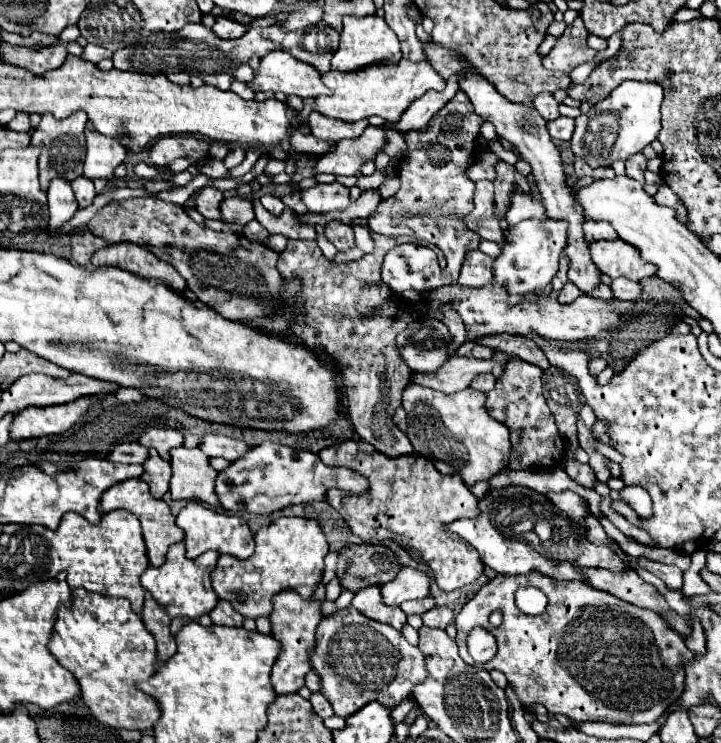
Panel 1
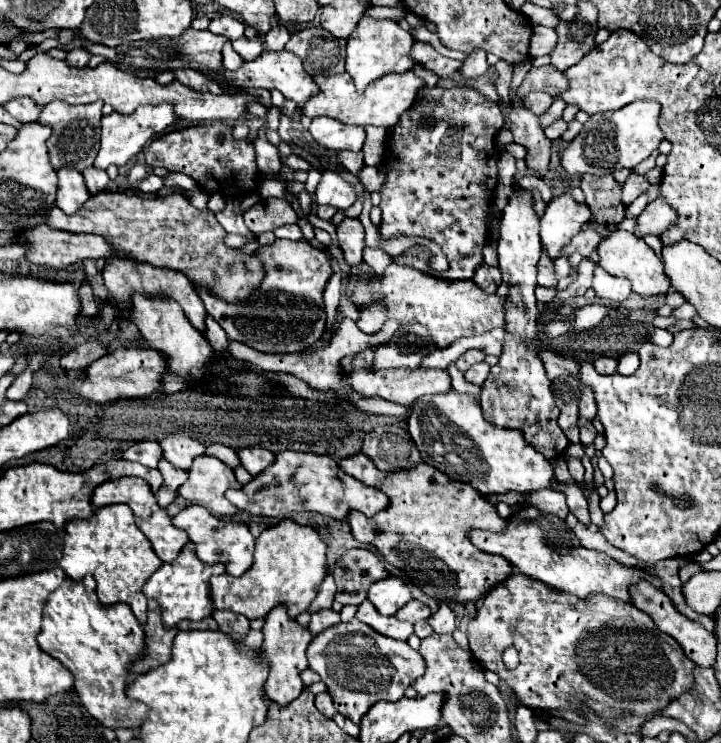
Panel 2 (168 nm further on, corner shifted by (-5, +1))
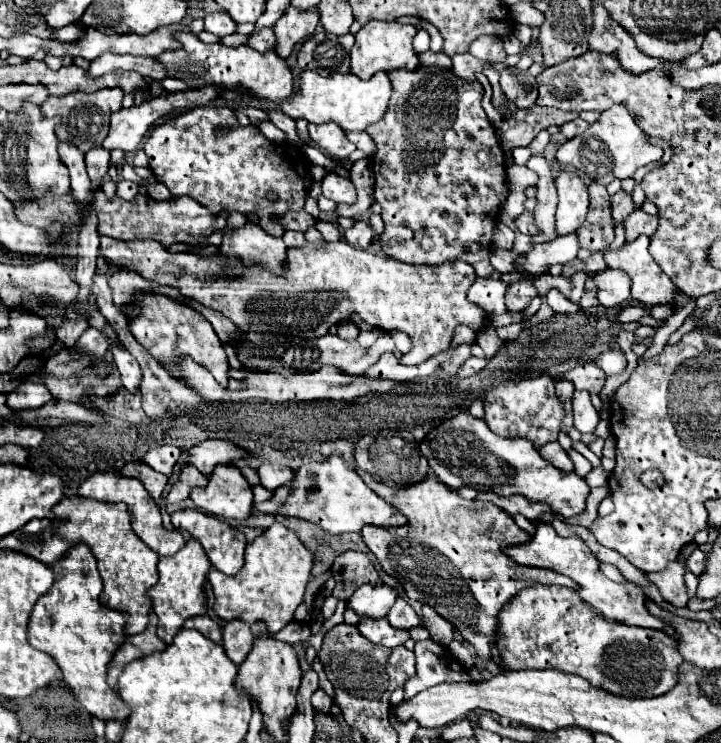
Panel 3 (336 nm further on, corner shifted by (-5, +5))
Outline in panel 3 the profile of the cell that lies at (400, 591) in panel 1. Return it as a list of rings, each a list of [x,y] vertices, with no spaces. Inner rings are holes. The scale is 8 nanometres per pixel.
[[[366,584],[366,586],[360,586],[354,596],[348,598],[346,608],[356,612],[360,618],[378,620],[378,618],[384,618],[388,614],[388,610],[392,608],[396,598],[398,598],[398,594],[390,586]]]

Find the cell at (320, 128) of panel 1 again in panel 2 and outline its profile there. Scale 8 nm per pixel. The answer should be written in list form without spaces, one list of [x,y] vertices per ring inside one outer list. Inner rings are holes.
[[[312,118],[310,134],[314,140],[334,152],[340,150],[362,150],[362,144],[366,140],[366,128],[364,126],[346,126],[344,122],[332,120],[332,118]]]

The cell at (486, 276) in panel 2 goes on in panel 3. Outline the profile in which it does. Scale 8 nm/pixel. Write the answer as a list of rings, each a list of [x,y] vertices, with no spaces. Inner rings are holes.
[[[476,278],[476,282],[468,290],[468,298],[476,306],[482,306],[486,314],[504,314],[506,312],[504,292],[506,292],[506,284],[502,280]]]

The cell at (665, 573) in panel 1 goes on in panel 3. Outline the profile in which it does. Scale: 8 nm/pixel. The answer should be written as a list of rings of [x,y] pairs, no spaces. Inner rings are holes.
[[[694,550],[692,552],[692,556],[688,558],[688,568],[692,570],[692,574],[696,574],[696,576],[700,576],[700,572],[702,572],[702,568],[704,568],[704,552],[702,550]]]

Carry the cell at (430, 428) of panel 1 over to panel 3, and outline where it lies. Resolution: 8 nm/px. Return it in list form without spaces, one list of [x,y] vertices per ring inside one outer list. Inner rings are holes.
[[[460,410],[454,418],[444,420],[434,428],[420,444],[420,452],[426,456],[432,474],[450,488],[470,486],[478,492],[494,494],[522,494],[532,502],[548,504],[562,518],[572,518],[584,510],[584,502],[590,494],[590,486],[576,472],[562,472],[540,458],[540,452],[524,438],[500,438],[484,420],[474,418],[466,410]]]

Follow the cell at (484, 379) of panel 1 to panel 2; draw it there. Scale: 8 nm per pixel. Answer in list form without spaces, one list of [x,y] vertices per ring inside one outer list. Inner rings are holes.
[[[480,362],[480,364],[474,364],[474,366],[464,374],[464,378],[466,378],[468,382],[476,384],[476,386],[482,386],[482,382],[484,382],[484,378],[486,378],[488,372],[490,372],[490,366],[488,366],[486,362]]]

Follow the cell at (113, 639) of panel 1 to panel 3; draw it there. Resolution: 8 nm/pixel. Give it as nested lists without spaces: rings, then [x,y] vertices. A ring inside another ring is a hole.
[[[82,542],[72,546],[58,562],[50,564],[54,572],[52,588],[38,598],[28,620],[28,642],[54,658],[64,674],[64,682],[76,694],[76,700],[100,720],[126,720],[130,708],[124,700],[106,684],[108,662],[114,652],[124,644],[126,614],[102,606],[98,595],[102,591],[102,578],[97,569],[96,558]]]

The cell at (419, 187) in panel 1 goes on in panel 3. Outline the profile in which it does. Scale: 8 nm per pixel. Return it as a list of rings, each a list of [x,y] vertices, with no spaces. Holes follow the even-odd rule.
[[[420,66],[412,72],[408,70],[390,70],[388,78],[392,82],[392,98],[390,98],[390,106],[386,110],[386,114],[380,118],[380,122],[374,122],[374,126],[368,126],[366,132],[370,134],[370,138],[376,142],[378,150],[376,154],[370,158],[370,168],[374,172],[374,198],[376,202],[382,206],[382,220],[386,224],[384,234],[380,234],[380,250],[384,256],[390,256],[394,260],[400,262],[410,262],[410,264],[430,264],[430,266],[438,266],[446,260],[464,260],[468,264],[474,266],[478,276],[490,276],[494,272],[492,264],[490,264],[490,240],[494,234],[494,226],[496,226],[496,216],[502,208],[502,204],[508,198],[508,184],[506,184],[506,164],[504,164],[504,152],[500,148],[500,142],[496,138],[496,130],[490,124],[490,120],[486,118],[484,108],[480,106],[482,96],[484,96],[484,88],[482,84],[476,80],[474,82],[464,82],[460,84],[454,76],[454,72],[450,68],[438,68],[438,66]]]

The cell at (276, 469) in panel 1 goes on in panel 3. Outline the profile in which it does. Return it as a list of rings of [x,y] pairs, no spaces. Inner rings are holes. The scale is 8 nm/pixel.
[[[332,456],[324,462],[308,462],[296,470],[294,482],[274,492],[268,502],[254,504],[254,510],[264,514],[282,514],[308,520],[324,532],[336,536],[344,532],[360,532],[364,526],[404,526],[406,518],[388,502],[384,502],[374,490],[370,490],[362,478],[340,456]]]

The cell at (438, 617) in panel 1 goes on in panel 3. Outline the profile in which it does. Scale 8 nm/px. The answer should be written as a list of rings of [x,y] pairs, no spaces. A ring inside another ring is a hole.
[[[422,606],[422,626],[430,632],[430,638],[442,646],[448,646],[454,638],[454,628],[450,626],[450,622],[438,616],[430,606]]]

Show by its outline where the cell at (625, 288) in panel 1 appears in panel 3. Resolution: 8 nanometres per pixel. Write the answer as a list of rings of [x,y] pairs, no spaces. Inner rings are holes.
[[[606,268],[604,272],[598,272],[596,278],[596,288],[598,288],[598,298],[604,308],[614,308],[620,306],[630,298],[630,276],[622,274],[622,270],[610,270]]]

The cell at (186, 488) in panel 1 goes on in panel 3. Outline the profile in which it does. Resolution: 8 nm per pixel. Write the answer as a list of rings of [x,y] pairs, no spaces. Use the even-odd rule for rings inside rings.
[[[218,466],[208,478],[206,488],[196,488],[190,494],[198,510],[224,518],[244,520],[252,510],[252,488],[238,468]]]

